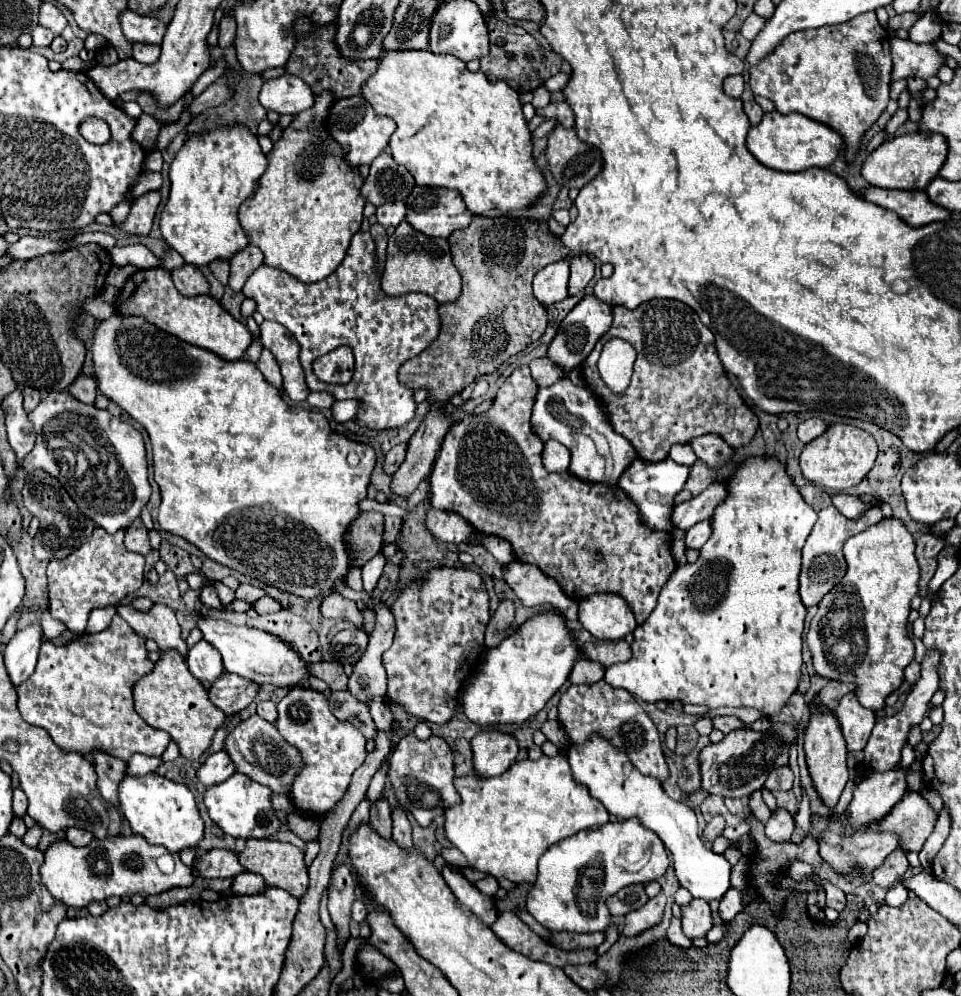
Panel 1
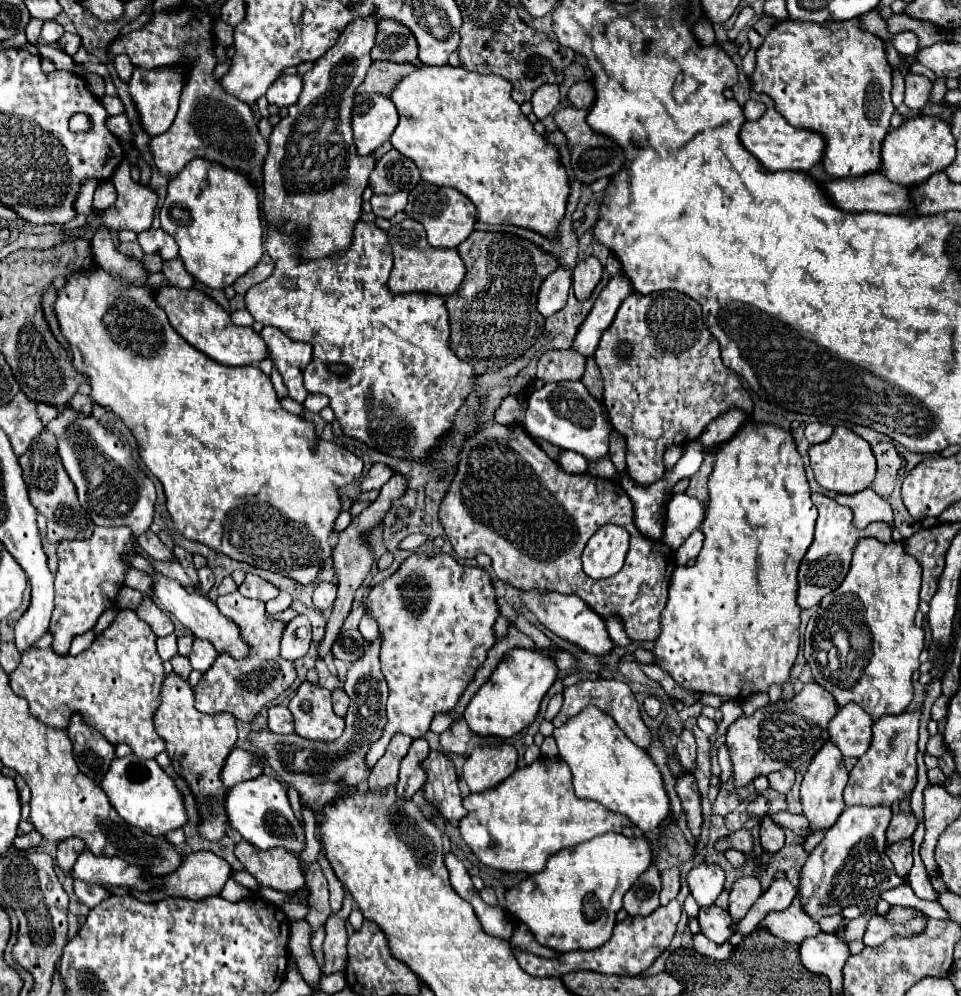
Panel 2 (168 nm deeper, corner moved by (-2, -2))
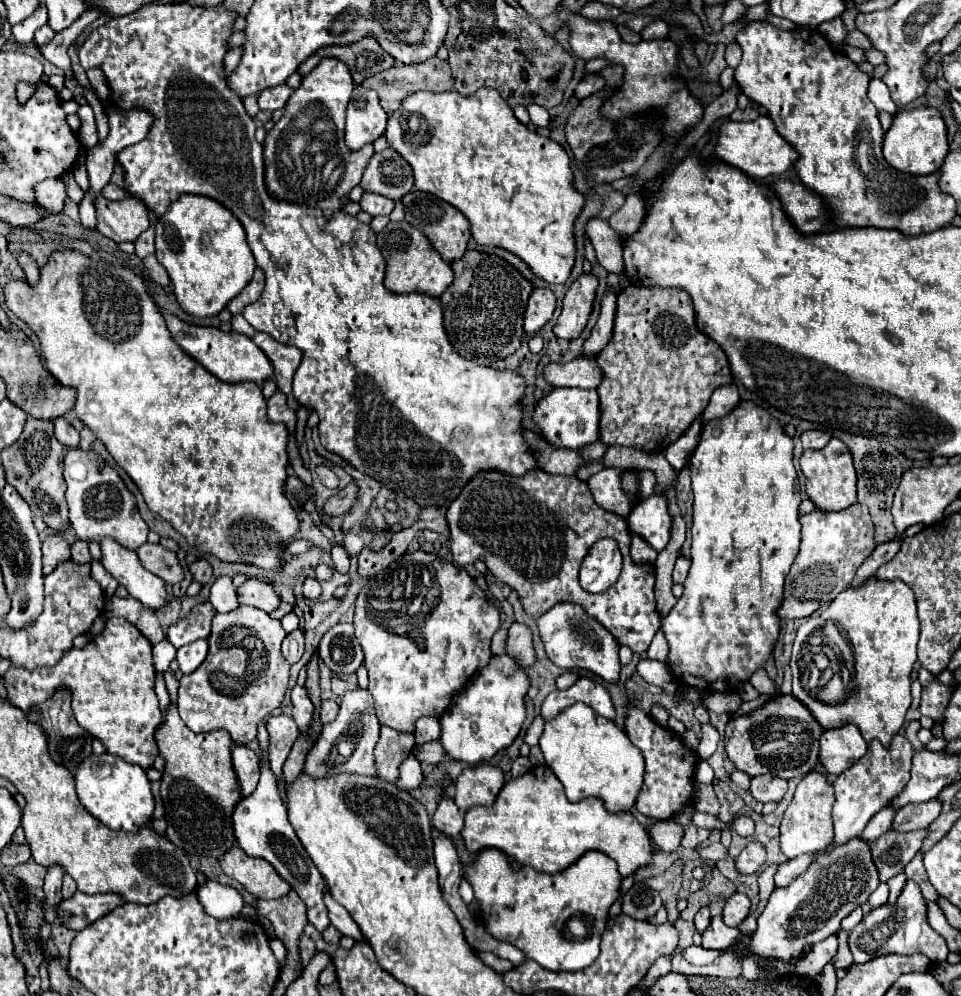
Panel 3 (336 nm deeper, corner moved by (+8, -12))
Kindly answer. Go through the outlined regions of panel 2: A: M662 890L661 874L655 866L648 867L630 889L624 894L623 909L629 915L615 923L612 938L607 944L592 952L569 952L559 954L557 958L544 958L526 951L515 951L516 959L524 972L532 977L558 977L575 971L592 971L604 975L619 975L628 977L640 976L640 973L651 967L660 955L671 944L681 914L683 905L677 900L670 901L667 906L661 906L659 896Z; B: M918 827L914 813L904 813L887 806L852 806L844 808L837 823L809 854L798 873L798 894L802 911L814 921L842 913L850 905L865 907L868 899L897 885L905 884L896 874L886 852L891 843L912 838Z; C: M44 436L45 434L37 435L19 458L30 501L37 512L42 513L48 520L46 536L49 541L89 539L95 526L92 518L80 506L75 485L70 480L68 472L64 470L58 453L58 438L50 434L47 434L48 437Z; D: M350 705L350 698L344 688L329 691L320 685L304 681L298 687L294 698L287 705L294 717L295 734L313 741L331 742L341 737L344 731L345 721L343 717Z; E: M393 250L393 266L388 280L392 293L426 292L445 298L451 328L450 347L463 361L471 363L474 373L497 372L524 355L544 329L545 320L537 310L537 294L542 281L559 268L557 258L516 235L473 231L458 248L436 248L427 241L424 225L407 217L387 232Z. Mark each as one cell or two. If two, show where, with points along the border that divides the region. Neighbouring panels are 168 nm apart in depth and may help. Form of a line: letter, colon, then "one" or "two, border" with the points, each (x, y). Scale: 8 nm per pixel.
A: two, border (660, 906), (645, 915), (628, 916)
B: two, border (894, 809), (885, 830), (885, 837), (889, 843)
C: one
D: two, border (331, 692), (332, 709), (342, 718)
E: two, border (457, 248), (456, 250), (463, 263), (465, 272), (459, 285), (444, 297)

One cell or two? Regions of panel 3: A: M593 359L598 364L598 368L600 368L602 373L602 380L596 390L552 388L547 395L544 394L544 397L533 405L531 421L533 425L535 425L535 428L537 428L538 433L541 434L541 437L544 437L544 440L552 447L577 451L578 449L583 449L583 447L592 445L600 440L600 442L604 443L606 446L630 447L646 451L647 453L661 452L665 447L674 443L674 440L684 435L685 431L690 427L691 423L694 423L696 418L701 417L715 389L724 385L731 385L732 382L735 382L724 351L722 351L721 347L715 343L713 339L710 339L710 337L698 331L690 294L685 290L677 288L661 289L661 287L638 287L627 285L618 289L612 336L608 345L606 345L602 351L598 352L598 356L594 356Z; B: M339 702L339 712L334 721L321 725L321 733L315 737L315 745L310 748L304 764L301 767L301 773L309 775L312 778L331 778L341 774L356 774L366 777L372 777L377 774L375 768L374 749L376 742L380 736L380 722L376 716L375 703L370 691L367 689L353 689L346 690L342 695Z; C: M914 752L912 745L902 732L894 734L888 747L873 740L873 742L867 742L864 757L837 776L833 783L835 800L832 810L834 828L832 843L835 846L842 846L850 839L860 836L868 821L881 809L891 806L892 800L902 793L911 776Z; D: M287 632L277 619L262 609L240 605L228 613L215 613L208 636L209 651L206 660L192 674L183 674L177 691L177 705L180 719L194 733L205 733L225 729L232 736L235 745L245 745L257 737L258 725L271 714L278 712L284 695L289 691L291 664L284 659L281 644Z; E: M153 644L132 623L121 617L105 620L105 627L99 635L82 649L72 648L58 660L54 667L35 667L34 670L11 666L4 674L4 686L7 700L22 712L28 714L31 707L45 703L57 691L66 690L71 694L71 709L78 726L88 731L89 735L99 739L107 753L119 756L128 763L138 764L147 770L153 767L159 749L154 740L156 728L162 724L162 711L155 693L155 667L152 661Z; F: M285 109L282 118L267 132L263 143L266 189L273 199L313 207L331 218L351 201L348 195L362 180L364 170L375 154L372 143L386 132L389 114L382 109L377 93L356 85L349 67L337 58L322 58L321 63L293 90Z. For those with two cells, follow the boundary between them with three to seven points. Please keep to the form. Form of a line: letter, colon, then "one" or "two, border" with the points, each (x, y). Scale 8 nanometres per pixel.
A: two, border (595, 390), (598, 396), (599, 439)
B: one
C: one
D: one
E: one
F: two, border (356, 85), (346, 106), (344, 142), (352, 150), (371, 144)

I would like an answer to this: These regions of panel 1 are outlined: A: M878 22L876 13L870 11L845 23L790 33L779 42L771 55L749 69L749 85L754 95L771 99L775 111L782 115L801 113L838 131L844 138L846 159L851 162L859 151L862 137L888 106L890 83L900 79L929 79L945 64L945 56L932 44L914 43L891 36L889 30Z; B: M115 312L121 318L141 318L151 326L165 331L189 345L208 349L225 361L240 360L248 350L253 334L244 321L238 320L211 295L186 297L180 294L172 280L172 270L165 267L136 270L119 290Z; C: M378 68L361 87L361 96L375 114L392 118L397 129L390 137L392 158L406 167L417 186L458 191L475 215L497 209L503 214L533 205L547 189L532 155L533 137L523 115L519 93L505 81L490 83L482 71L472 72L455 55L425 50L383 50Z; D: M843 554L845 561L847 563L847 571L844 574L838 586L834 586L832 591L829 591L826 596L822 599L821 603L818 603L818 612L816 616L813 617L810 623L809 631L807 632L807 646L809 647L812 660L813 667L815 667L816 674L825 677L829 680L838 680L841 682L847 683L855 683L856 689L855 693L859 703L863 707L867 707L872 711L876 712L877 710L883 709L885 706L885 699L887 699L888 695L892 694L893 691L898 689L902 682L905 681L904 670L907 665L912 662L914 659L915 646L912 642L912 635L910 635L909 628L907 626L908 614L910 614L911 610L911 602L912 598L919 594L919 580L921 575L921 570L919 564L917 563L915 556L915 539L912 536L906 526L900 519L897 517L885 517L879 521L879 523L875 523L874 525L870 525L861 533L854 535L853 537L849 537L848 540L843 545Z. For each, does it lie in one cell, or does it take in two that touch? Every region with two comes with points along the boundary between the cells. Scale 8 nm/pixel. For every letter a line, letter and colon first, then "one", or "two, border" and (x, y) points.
A: two, border (891, 36), (888, 39), (892, 63), (891, 81)
B: one
C: one
D: one

